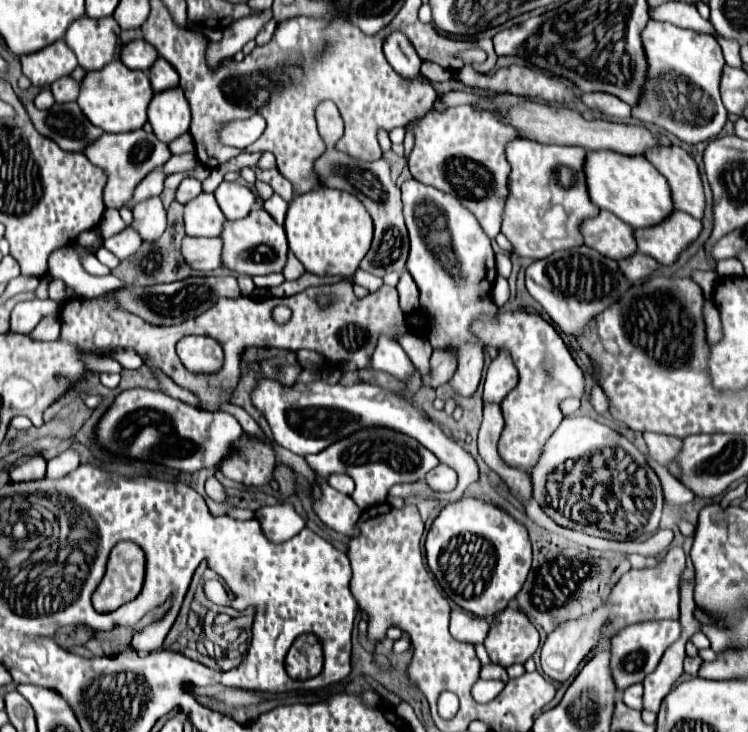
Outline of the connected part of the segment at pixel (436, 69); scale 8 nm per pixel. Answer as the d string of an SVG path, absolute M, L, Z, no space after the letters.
M422 62L422 72L424 78L428 78L430 82L446 82L452 78L450 70L444 70L442 66L434 64L434 62Z

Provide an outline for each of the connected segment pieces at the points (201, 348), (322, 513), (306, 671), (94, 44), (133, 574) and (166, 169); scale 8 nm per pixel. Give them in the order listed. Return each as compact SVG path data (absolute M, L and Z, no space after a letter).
M184 336L176 352L182 364L192 372L216 372L224 360L222 346L208 336Z
M320 484L320 488L322 488L324 496L320 502L314 502L314 510L320 516L320 520L326 526L334 528L336 532L354 536L356 534L356 520L360 516L360 508L356 506L356 502L350 496L334 490L328 484Z
M312 634L298 636L286 656L286 672L294 680L308 680L318 676L322 666L324 666L322 642Z
M82 16L70 24L64 40L76 52L78 64L84 70L102 70L116 58L118 36L114 30L120 30L114 18L94 20Z
M120 542L112 548L108 570L92 596L98 612L112 612L134 600L144 582L144 552L134 542Z
M180 154L180 156L172 156L160 170L170 176L170 174L176 174L176 172L188 172L188 170L194 170L198 164L198 158L196 154Z

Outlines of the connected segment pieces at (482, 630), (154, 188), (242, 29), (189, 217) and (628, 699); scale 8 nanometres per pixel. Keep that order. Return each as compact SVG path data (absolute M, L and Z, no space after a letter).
M451 601L450 634L456 640L464 642L482 642L488 634L488 622L484 618L478 618L474 614L468 614Z
M158 170L150 172L150 176L146 176L146 180L142 180L142 184L138 184L138 188L134 190L134 196L126 202L126 208L134 208L142 200L160 196L160 192L164 188L164 178L166 176L162 176L162 172L158 172Z
M262 10L258 14L244 16L234 24L230 24L224 30L224 38L220 42L210 42L206 54L210 58L210 66L220 64L224 58L232 58L238 50L242 50L246 42L256 38L256 34L270 22L270 18L272 18L272 10Z
M202 192L184 206L184 228L186 236L220 236L226 224L214 194Z
M634 684L630 688L624 690L624 704L634 708L634 710L642 710L642 684Z

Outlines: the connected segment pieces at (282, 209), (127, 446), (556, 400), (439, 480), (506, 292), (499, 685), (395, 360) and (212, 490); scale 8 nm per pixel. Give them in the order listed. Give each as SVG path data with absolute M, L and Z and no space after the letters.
M274 194L272 198L268 198L268 200L264 202L264 210L266 210L278 224L284 224L284 214L286 214L286 210L288 210L288 204L286 204L278 194Z
M144 388L122 392L98 424L98 440L108 450L140 460L146 454L146 460L182 472L198 472L202 468L218 470L236 452L236 442L242 436L242 426L226 412L206 412Z
M536 312L498 314L492 324L490 320L480 320L474 326L474 332L478 332L478 336L482 336L484 342L490 342L496 350L508 350L520 374L518 386L506 396L506 402L500 404L506 426L498 450L508 466L530 474L542 456L546 440L564 418L560 402L572 396L584 396L584 372L576 364L558 330Z
M440 464L426 474L426 482L436 492L450 492L456 488L456 472L450 466Z
M502 276L496 278L496 282L494 282L494 286L492 286L492 298L494 298L494 302L496 302L498 306L504 306L504 304L508 302L508 298L510 298L510 288L508 288L506 278L502 278Z
M480 678L474 684L471 693L477 702L488 702L492 698L496 698L502 692L502 688L504 688L502 680L484 680Z
M380 334L378 346L366 368L384 370L384 372L396 376L398 380L406 380L414 372L414 366L410 362L410 358L406 356L406 352L402 350L402 346L384 334Z
M208 478L208 496L214 498L216 502L224 502L224 504L228 504L228 494L226 494L224 486L222 486L216 478Z

